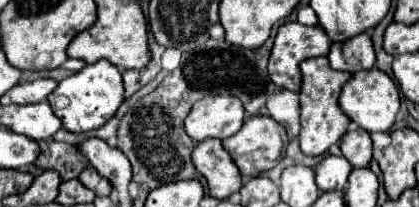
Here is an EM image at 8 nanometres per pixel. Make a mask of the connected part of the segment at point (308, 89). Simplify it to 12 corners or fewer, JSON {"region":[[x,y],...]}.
{"region":[[327,57],[301,63],[301,133],[305,155],[341,141],[349,117],[337,99],[347,71]]}

